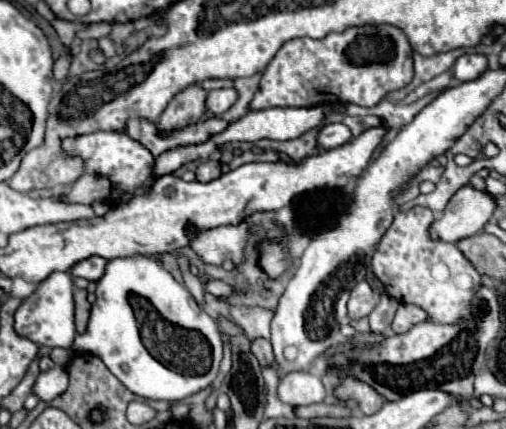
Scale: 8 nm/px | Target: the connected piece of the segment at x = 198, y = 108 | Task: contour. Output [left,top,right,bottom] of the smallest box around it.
[157,85,207,135]

